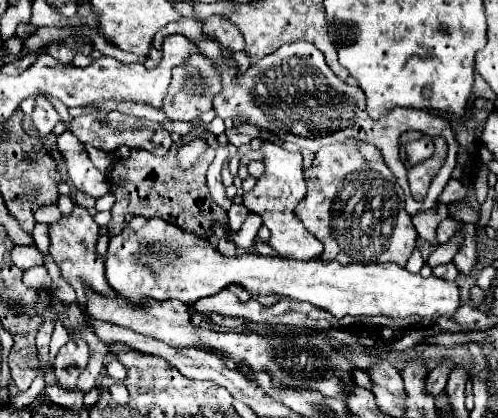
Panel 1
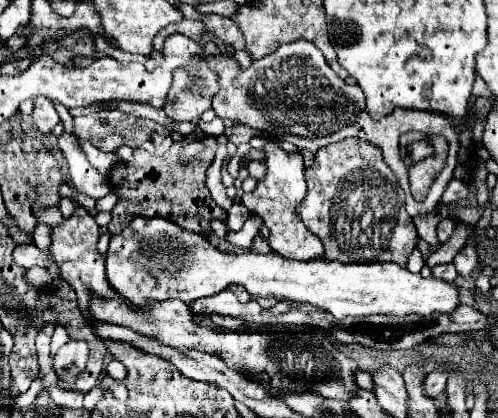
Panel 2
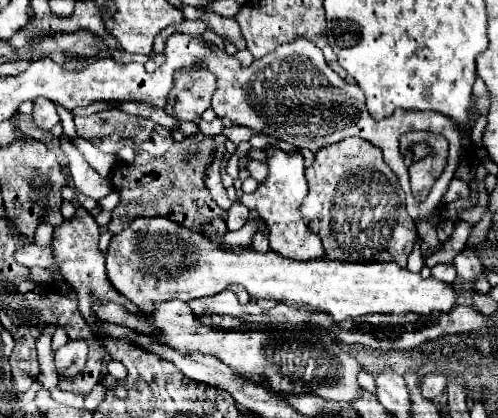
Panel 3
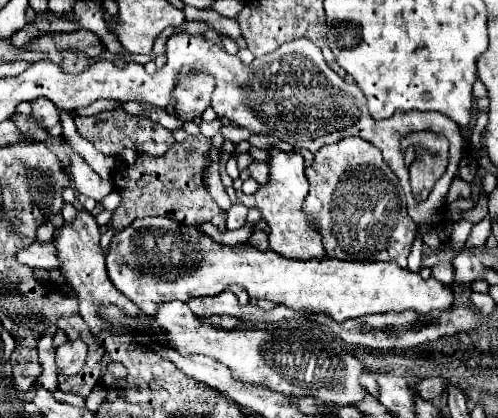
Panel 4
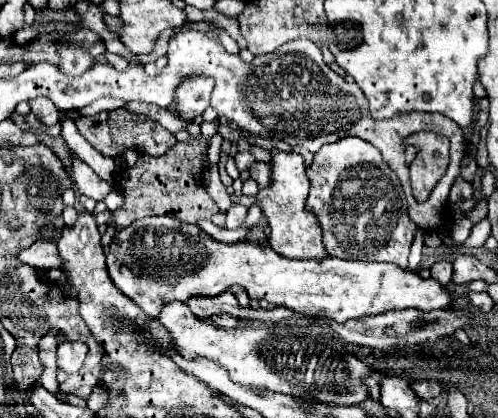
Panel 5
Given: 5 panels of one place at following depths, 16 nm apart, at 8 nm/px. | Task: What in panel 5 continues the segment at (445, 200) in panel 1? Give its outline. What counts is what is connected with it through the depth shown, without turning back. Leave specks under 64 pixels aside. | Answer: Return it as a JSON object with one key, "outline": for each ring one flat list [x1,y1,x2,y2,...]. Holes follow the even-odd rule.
{"outline":[[458,178,458,180,454,182,454,186,452,186,452,190,450,190,448,202,454,204,454,202,460,202,460,200,468,200,468,198,472,198,472,194,474,194,472,184,466,182,466,180,462,180,462,178]]}

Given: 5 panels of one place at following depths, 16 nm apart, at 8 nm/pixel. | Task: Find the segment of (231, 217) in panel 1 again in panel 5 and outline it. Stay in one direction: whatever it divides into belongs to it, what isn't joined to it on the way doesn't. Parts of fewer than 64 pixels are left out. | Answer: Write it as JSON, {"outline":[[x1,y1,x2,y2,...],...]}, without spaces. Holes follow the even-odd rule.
{"outline":[[232,204,232,208,226,212,226,228,240,228,240,224,244,222,246,218,246,212,248,208,242,206,242,204]]}

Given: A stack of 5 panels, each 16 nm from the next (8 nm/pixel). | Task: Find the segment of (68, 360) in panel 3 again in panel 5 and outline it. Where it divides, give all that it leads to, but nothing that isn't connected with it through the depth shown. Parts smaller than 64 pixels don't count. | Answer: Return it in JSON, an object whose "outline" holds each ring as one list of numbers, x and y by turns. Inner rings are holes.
{"outline":[[64,342,58,348,58,368,62,368,68,374,78,372,82,368,82,362,86,358,86,352,88,352,88,346,86,344]]}

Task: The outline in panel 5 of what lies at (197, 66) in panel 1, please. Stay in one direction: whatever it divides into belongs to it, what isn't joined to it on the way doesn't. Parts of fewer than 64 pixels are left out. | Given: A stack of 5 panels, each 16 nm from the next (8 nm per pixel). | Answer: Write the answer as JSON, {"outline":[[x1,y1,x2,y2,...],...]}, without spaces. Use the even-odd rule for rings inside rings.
{"outline":[[198,78,198,80,184,80,176,90,174,108,184,120,198,120,202,112,210,106,210,94,214,88,214,80]]}

